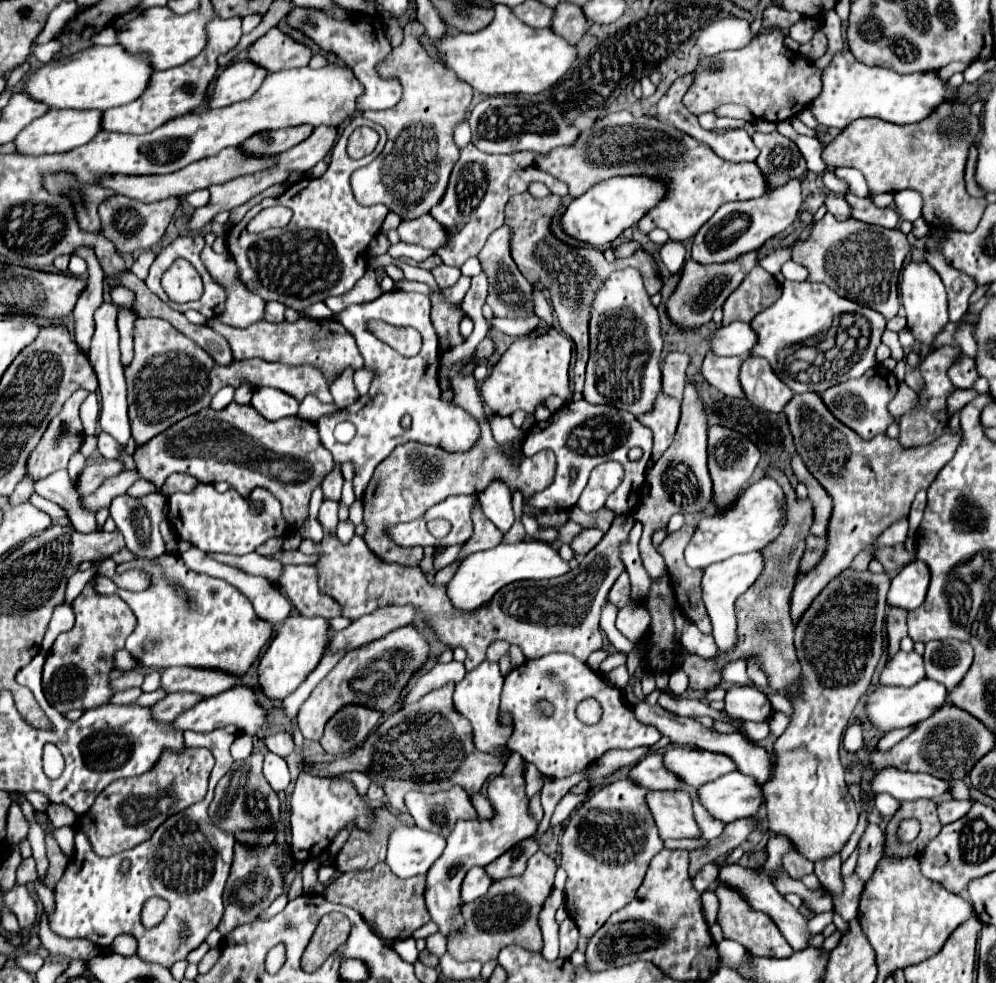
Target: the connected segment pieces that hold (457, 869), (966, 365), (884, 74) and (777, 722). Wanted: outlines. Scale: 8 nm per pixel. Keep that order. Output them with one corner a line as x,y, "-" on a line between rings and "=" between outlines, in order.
512,753
512,757
504,765
504,771
488,785
488,801
494,807
494,817
456,821
452,833
446,837
446,849
442,857
438,857
438,861
434,861
434,865
426,873
426,905
432,921
440,925
440,933
444,935
448,935
454,925
458,925
458,929
462,927
460,885
464,875
476,865
484,867
490,861
496,861
502,853
506,853
520,841
534,837
538,829
538,821
528,811
530,801
524,789
524,765
526,761
518,753
=
962,355
960,361
956,361
952,367
950,367
950,379
952,383
958,387
958,389
972,389
976,379
980,377
978,371
974,369
974,361
968,357
968,355
=
848,47
832,57
828,67
822,71
822,93
808,105
814,119
820,125
844,129
856,119
878,117
896,125
918,123
926,119
938,105
954,101
958,95
956,87
950,87
938,71
900,75
886,67
868,67
854,59
=
774,711
772,715
770,715
770,731
772,731
772,735
776,735
776,737
780,737
782,733
784,733
784,729
788,727
788,723
790,723
790,717
786,715
786,713
782,713
782,711

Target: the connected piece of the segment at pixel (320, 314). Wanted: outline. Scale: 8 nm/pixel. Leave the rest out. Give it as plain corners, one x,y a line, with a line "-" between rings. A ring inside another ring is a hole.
324,303
312,305
312,307
308,307
306,311
300,311
300,313
306,313
306,317
312,317
312,319
328,319
328,317
332,317
332,311

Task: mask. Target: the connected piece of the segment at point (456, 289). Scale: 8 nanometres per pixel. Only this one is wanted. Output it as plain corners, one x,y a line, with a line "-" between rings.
460,277
452,287
430,291
432,325
438,331
440,353
450,351
456,345
460,345
460,341
464,341
464,337
458,331
458,323
462,321
462,313
458,311
458,307
468,287
470,287
470,277

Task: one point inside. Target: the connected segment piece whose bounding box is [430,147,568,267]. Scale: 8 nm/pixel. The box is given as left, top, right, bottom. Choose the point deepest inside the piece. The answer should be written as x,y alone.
473,206

